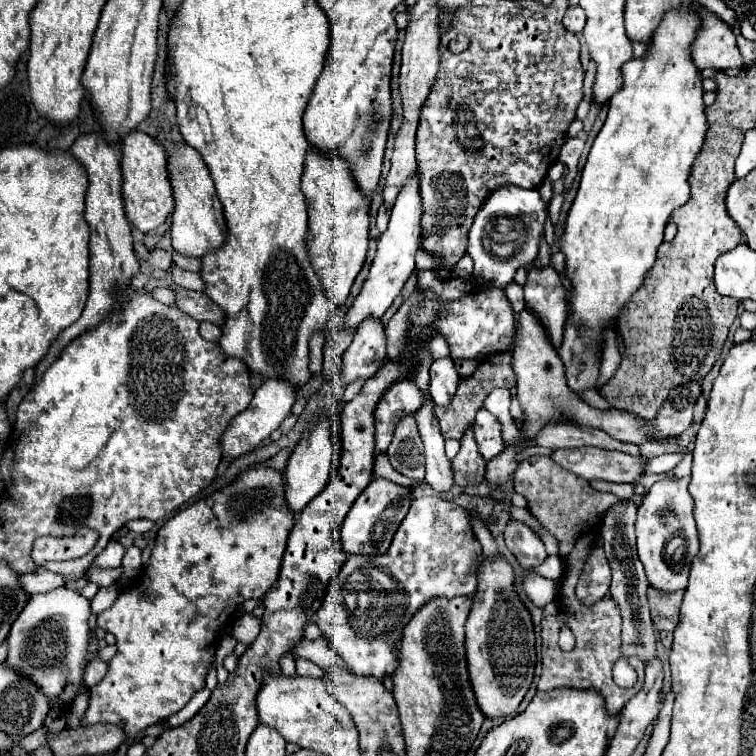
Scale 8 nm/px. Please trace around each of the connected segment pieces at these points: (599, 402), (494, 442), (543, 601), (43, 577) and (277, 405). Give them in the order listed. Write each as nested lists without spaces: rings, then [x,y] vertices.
[[[589,389],[589,391],[583,391],[583,393],[579,393],[579,397],[585,401],[585,403],[589,403],[589,405],[593,405],[593,407],[601,407],[601,409],[609,409],[609,405],[607,405],[607,401],[599,395],[599,391],[597,389]]]
[[[487,409],[477,411],[475,423],[473,423],[473,433],[475,433],[475,441],[479,445],[479,453],[485,461],[493,459],[495,455],[499,455],[503,451],[505,441],[501,437],[501,425]]]
[[[527,575],[527,579],[525,579],[525,591],[527,591],[529,599],[539,607],[545,607],[547,603],[553,601],[553,597],[555,597],[553,587],[555,587],[555,581],[539,577],[539,575]]]
[[[39,563],[39,567],[33,573],[21,575],[21,587],[23,587],[23,591],[27,595],[47,593],[47,591],[53,591],[53,589],[57,589],[61,585],[63,585],[63,577],[53,575],[51,571],[45,571],[43,563]]]
[[[277,379],[265,381],[255,391],[249,407],[245,411],[241,411],[233,419],[233,423],[225,429],[225,433],[221,435],[221,457],[227,461],[233,461],[237,457],[251,453],[263,439],[267,439],[275,429],[279,429],[283,419],[289,415],[293,403],[295,403],[295,389],[287,381],[277,381]]]

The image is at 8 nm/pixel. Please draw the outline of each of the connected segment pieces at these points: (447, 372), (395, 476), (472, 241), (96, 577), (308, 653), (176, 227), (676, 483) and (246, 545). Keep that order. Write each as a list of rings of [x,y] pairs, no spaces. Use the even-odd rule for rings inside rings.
[[[451,357],[433,361],[429,391],[431,391],[435,405],[441,405],[441,407],[449,405],[453,395],[455,395],[457,383],[459,383],[459,373],[457,373]]]
[[[377,455],[377,457],[375,457],[373,477],[386,478],[399,485],[411,487],[411,489],[415,489],[419,485],[419,481],[412,480],[395,471],[395,469],[393,469],[393,467],[391,466],[391,463],[389,463],[389,457],[387,457],[387,455]]]
[[[505,185],[493,189],[485,205],[479,207],[473,225],[469,229],[467,255],[473,259],[473,275],[481,281],[491,283],[493,287],[505,287],[513,281],[515,271],[521,265],[531,265],[539,253],[539,235],[543,233],[547,219],[547,205],[543,203],[537,189],[523,189],[517,185]],[[497,243],[513,243],[513,253],[497,253]]]
[[[117,567],[117,569],[101,569],[101,571],[89,569],[89,571],[85,573],[85,579],[97,583],[99,587],[107,587],[107,585],[113,585],[119,575],[121,575],[121,567]]]
[[[325,635],[313,643],[309,643],[307,639],[301,639],[301,643],[295,647],[293,653],[303,659],[311,659],[315,665],[319,665],[325,671],[347,667],[341,655],[335,655],[333,647],[329,647],[329,639],[325,639]]]
[[[157,139],[165,153],[167,153],[167,169],[169,169],[169,181],[175,197],[175,211],[173,211],[173,223],[171,223],[171,239],[173,249],[191,255],[191,257],[203,257],[207,251],[217,249],[225,241],[225,219],[223,219],[223,207],[217,199],[209,169],[205,167],[201,155],[193,151],[187,143],[177,143],[173,139]]]
[[[665,477],[649,489],[637,511],[635,531],[637,531],[637,555],[645,567],[647,579],[653,587],[661,591],[677,591],[687,587],[689,565],[699,551],[697,527],[693,521],[693,499],[687,491],[689,477]]]
[[[263,463],[253,465],[241,471],[227,487],[195,501],[165,521],[157,531],[141,583],[125,589],[111,609],[97,615],[97,625],[115,635],[117,653],[109,661],[105,679],[89,687],[89,707],[81,719],[81,727],[91,727],[93,723],[121,723],[121,727],[125,727],[127,745],[135,745],[141,743],[147,727],[167,721],[205,687],[221,631],[229,631],[241,617],[243,601],[267,595],[279,579],[287,537],[297,519],[297,513],[289,511],[285,503],[283,475],[283,471]]]

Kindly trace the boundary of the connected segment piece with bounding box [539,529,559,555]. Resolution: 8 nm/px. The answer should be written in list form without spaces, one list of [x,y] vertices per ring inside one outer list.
[[[541,529],[539,537],[543,539],[543,543],[545,543],[545,547],[547,547],[547,553],[549,553],[549,555],[559,555],[559,543],[557,543],[557,539],[555,539],[549,531]]]

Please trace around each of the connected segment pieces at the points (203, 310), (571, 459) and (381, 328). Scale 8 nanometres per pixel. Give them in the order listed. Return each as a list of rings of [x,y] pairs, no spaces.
[[[175,289],[175,305],[191,315],[197,321],[211,321],[215,325],[223,323],[223,311],[219,315],[219,307],[207,299],[205,295],[201,295],[199,291],[191,291],[191,289]]]
[[[581,447],[581,449],[553,449],[551,459],[587,479],[601,481],[617,481],[617,483],[633,483],[641,477],[645,457],[629,457],[621,451],[607,451],[597,447]]]
[[[365,319],[361,327],[357,329],[353,343],[343,355],[341,375],[347,383],[363,377],[373,377],[385,359],[385,347],[387,347],[387,335],[385,325],[381,319]]]

